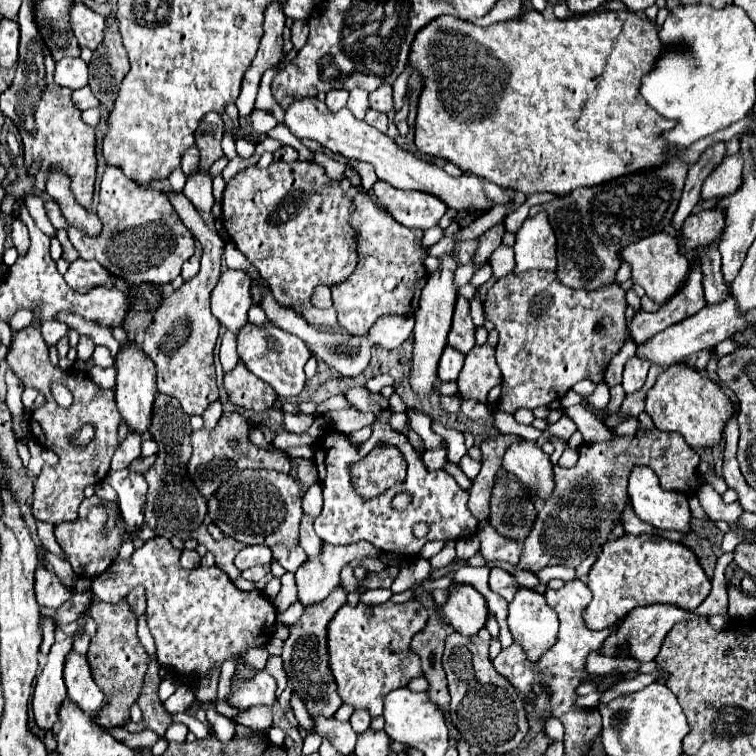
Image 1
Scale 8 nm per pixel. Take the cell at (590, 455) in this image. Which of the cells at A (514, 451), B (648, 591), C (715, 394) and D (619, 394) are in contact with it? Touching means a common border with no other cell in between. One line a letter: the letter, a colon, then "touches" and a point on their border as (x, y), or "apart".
A: touches (554, 485)
B: touches (601, 546)
C: touches (676, 432)
D: apart

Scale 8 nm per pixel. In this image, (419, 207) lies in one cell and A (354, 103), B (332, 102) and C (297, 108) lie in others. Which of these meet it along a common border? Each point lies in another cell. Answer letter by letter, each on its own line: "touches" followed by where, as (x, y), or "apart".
A: apart
B: apart
C: touches (415, 189)

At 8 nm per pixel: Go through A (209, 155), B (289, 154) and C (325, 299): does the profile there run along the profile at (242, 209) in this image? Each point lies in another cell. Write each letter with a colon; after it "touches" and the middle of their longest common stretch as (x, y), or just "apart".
A: apart
B: touches (285, 162)
C: touches (316, 288)

